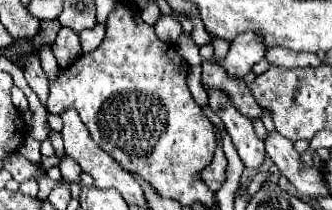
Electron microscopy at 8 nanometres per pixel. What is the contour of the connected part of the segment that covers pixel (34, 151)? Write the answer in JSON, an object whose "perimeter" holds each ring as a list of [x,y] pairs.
{"perimeter":[[[25,137],[23,141],[25,145],[21,145],[21,149],[17,149],[21,155],[25,155],[29,161],[33,163],[41,163],[41,153],[39,153],[39,141],[35,141],[33,137]]]}

